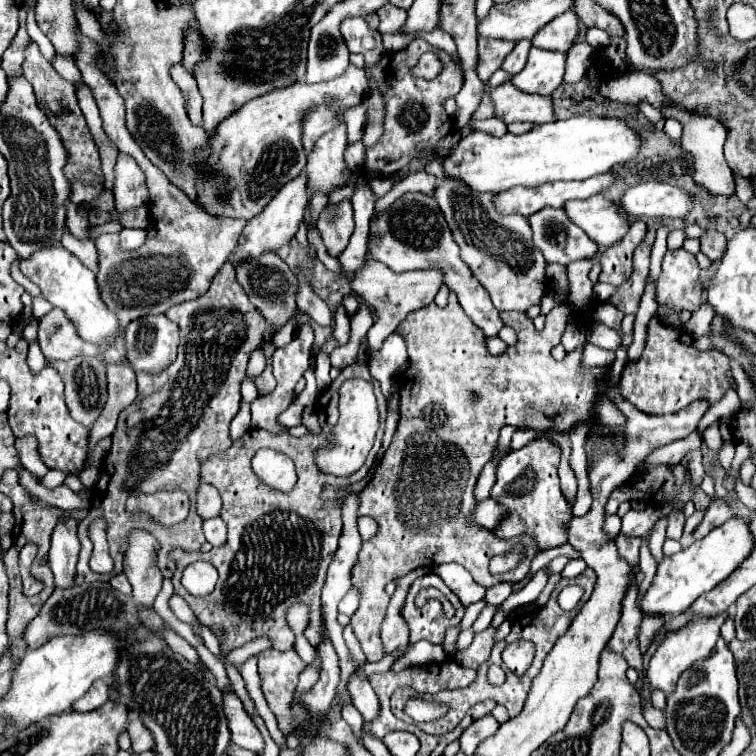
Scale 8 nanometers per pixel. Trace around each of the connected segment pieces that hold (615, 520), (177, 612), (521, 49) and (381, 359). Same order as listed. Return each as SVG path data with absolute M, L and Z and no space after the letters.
M606 514L606 520L604 520L604 534L608 536L608 538L618 538L618 534L620 534L620 516L612 516L612 514Z
M172 594L172 598L168 600L168 604L170 604L170 610L174 612L174 616L180 618L182 622L192 624L192 620L196 620L196 616L194 616L192 610L190 610L190 606L188 606L178 594Z
M520 40L520 42L516 42L514 50L508 54L508 58L504 60L502 68L504 68L506 72L510 72L510 74L518 74L518 72L524 68L524 64L526 64L530 46L532 46L530 40Z
M392 334L388 340L384 340L384 344L380 346L380 350L370 352L368 370L370 370L370 374L380 382L382 394L386 396L386 400L390 400L392 376L396 374L396 370L398 370L406 360L408 360L408 358L406 358L406 348L396 346L396 334Z

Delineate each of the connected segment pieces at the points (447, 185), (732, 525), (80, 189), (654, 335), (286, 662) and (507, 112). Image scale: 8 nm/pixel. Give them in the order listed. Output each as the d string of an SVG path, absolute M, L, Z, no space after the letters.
M444 178L434 192L444 212L454 240L460 246L460 258L468 264L478 282L488 290L494 306L502 310L526 312L532 304L540 304L548 280L544 276L544 256L532 244L528 220L520 214L500 214L492 202L492 192L476 192L456 178Z
M736 516L730 518L722 526L714 528L706 538L700 538L682 552L662 560L652 586L642 598L640 610L646 614L682 614L690 610L700 594L716 588L722 580L726 580L752 554L752 550L754 538L748 520Z
M30 42L30 46L26 48L26 60L24 60L24 76L26 80L32 84L34 88L34 94L36 94L36 100L38 100L38 106L44 110L44 114L48 116L48 120L52 122L52 126L60 132L62 136L62 142L64 146L68 148L68 168L66 168L66 174L68 174L68 180L72 182L72 202L82 206L82 204L90 204L92 200L96 200L100 194L102 194L102 184L100 182L92 182L92 184L84 184L82 182L82 174L94 174L94 176L102 176L102 166L100 166L100 156L98 156L98 150L94 146L94 140L92 140L92 134L86 126L86 120L84 120L84 114L76 102L76 88L64 80L54 68L52 64L40 54L36 42Z
M652 316L648 322L648 336L642 356L636 362L624 366L618 388L630 404L634 404L644 414L666 414L686 408L692 400L708 400L710 404L718 402L728 388L736 388L730 370L730 358L718 350L700 352L694 348L694 338L686 330L676 330L660 322L658 316Z
M276 648L260 654L258 672L262 678L262 692L270 710L276 714L278 726L284 734L290 734L294 728L292 718L292 694L298 684L298 674L306 668L306 662L296 654L296 650L280 652Z
M504 82L502 86L492 90L492 102L496 108L496 118L510 122L554 122L554 104L552 98L544 98L540 94L524 94L512 82Z

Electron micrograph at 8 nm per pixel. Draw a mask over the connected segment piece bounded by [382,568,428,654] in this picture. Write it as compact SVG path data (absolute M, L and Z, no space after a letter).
M428 568L414 570L406 578L398 578L396 580L396 592L390 598L390 604L388 604L384 622L382 622L382 642L384 642L386 654L392 652L392 650L396 650L402 644L408 644L410 630L408 630L406 620L402 618L402 604L404 604L404 598L408 594L408 588L412 586L412 582L416 578L420 578L420 576L424 576L426 572L428 572Z

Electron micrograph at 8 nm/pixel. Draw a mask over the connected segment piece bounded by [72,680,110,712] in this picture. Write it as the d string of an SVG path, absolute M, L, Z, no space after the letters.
M100 680L100 682L94 682L90 690L72 704L72 708L76 712L90 712L100 708L108 698L110 698L110 684L108 680Z

